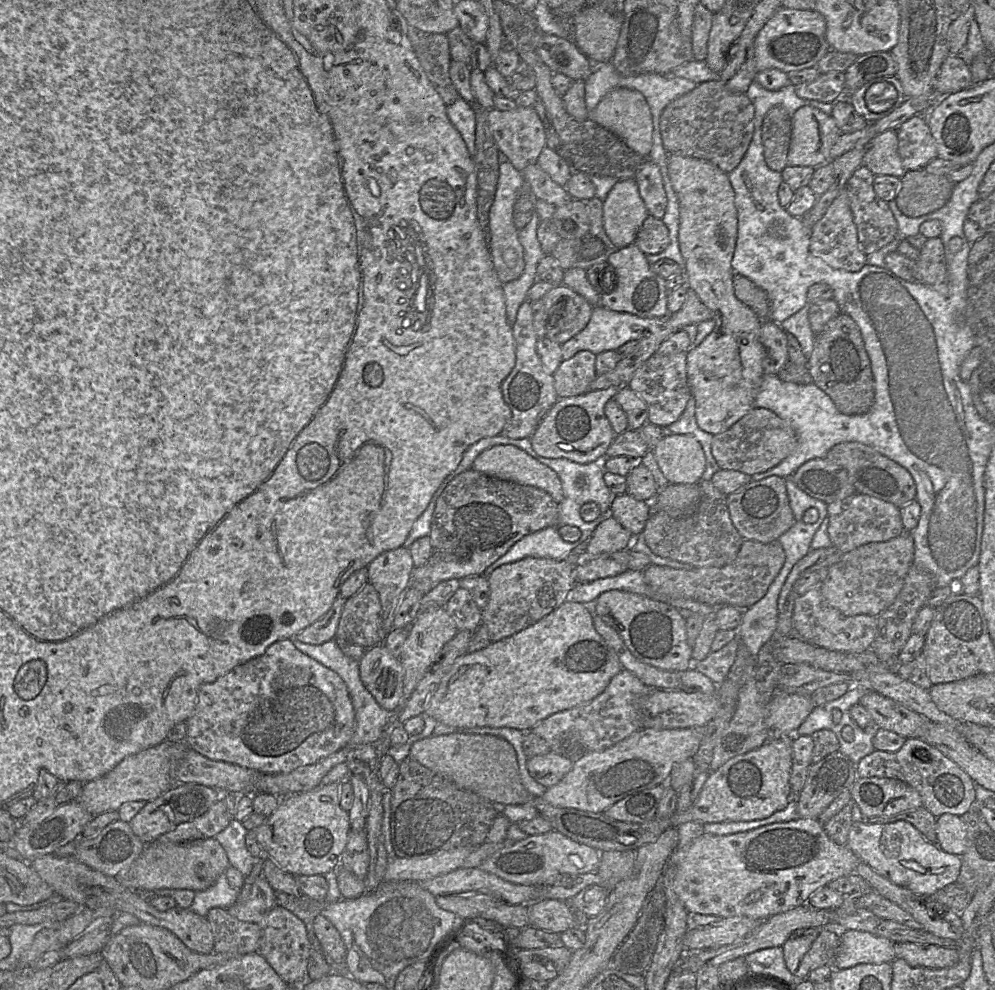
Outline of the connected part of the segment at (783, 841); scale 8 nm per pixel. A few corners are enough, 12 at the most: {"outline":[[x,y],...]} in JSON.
{"outline":[[818,818],[704,833],[673,857],[689,914],[756,921],[859,858]]}

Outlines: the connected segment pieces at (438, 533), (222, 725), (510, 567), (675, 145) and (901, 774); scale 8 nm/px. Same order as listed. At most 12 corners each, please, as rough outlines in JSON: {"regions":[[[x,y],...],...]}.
{"regions":[[[473,469],[436,502],[432,554],[409,586],[484,575],[526,535],[560,525],[539,488]],[[292,639],[202,684],[185,743],[260,773],[346,747],[336,672]],[[526,557],[487,577],[490,641],[564,603],[570,560]],[[710,80],[670,102],[669,155],[729,173],[752,139],[754,106]],[[919,738],[874,750],[858,778],[898,779],[935,817],[963,816],[975,783]]]}

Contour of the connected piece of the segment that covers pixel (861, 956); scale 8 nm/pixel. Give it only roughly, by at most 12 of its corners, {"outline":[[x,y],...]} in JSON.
{"outline":[[858,930],[840,936],[835,969],[891,963],[895,943]]}

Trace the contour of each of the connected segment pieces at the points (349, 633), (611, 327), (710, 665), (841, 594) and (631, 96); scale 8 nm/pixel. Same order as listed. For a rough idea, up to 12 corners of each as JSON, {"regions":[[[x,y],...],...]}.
{"regions":[[[370,582],[346,600],[335,638],[382,644],[379,594]],[[595,306],[585,328],[561,345],[562,360],[648,337],[666,317]],[[734,639],[695,669],[721,685],[735,662],[739,639]],[[909,532],[845,553],[820,585],[845,616],[877,617],[914,563]],[[637,90],[606,94],[589,118],[648,157],[652,116]]]}

